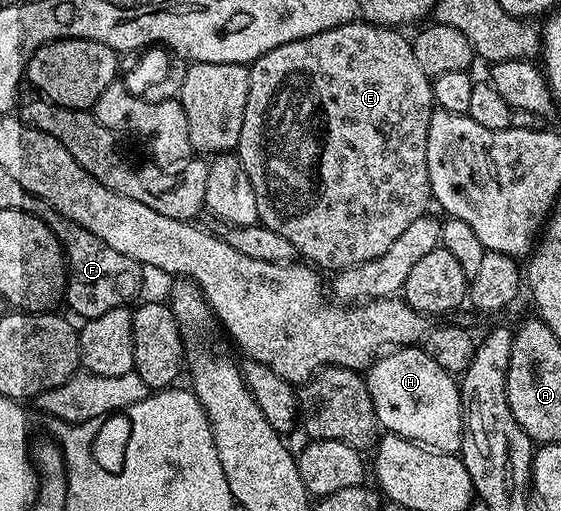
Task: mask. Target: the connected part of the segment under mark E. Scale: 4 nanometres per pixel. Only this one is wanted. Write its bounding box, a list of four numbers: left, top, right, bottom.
[237,24,433,270]

